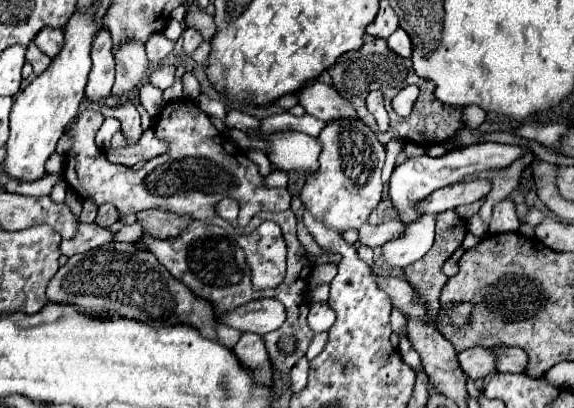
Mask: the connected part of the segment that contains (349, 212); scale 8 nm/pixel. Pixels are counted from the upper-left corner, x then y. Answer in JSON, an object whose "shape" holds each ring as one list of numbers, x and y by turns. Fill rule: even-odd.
{"shape":[[335,120,329,122,319,134,323,142,323,152,319,156,319,172,311,174,301,192,301,200,307,210,321,220,327,228,343,234,345,230,357,230,359,242,371,248,383,246,377,244,381,240,393,240,405,234,405,226,401,222,383,222,379,226,369,228,369,214,381,200,381,168,385,160,385,148,379,144,373,130,363,120],[369,228,369,230,367,230],[367,230,367,232,366,232],[387,234,387,236,385,236]]}

